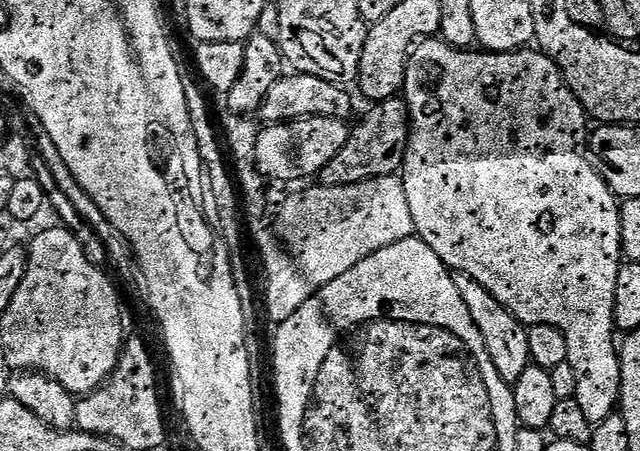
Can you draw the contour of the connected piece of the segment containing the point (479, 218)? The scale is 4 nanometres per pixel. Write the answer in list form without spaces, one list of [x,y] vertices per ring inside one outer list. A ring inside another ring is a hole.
[[[418,43],[413,45],[410,51],[411,52],[408,54],[408,61],[404,64],[404,90],[402,93],[404,101],[407,102],[408,115],[410,118],[410,132],[408,135],[408,145],[405,147],[402,180],[404,183],[404,190],[406,191],[406,203],[410,203],[410,215],[414,219],[416,233],[420,240],[425,241],[427,245],[432,248],[434,255],[438,255],[438,259],[442,259],[442,263],[447,265],[449,270],[470,275],[470,279],[478,279],[478,283],[482,283],[482,287],[486,287],[486,291],[490,291],[490,295],[494,295],[494,299],[498,299],[498,303],[502,303],[506,306],[519,321],[524,322],[525,326],[549,325],[558,331],[562,331],[562,335],[566,339],[566,347],[568,348],[568,362],[570,363],[570,367],[574,367],[574,375],[578,378],[578,391],[576,392],[574,399],[580,404],[582,411],[586,411],[586,419],[590,419],[590,423],[594,427],[599,426],[600,422],[604,421],[613,413],[620,400],[620,354],[618,352],[617,342],[612,342],[612,333],[615,334],[617,332],[616,320],[614,319],[614,287],[618,287],[618,271],[622,264],[622,250],[620,248],[621,202],[618,200],[616,194],[612,192],[612,188],[610,188],[607,181],[605,181],[603,172],[593,164],[589,154],[586,152],[586,129],[584,133],[586,114],[584,108],[580,106],[580,101],[570,91],[570,87],[566,82],[564,82],[564,76],[560,74],[560,69],[556,66],[556,62],[551,61],[543,51],[536,47],[515,49],[509,53],[480,51],[480,79],[456,79],[456,77],[444,79],[444,77],[447,77],[446,71],[442,71],[439,67],[432,67],[432,69],[419,68],[427,65],[428,59],[422,55],[418,55]]]

